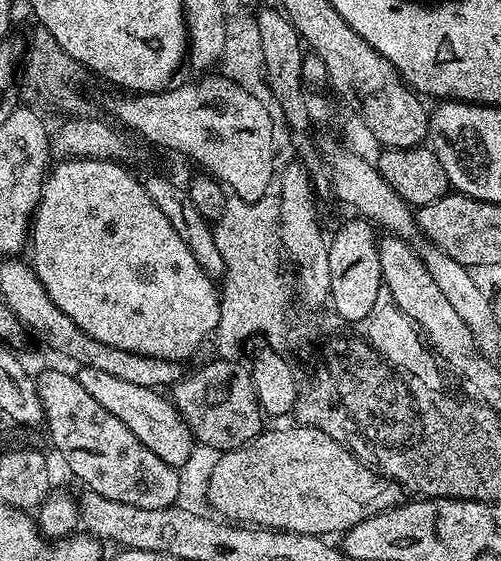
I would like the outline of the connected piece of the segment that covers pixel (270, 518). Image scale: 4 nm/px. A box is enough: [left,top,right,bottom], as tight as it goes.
[209,425,403,536]

